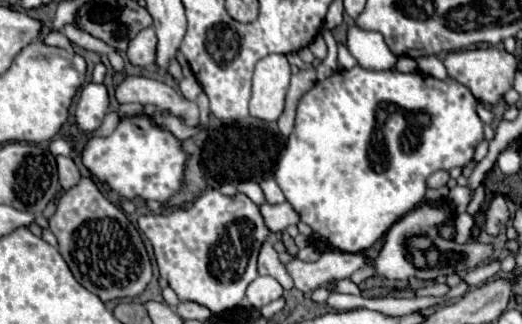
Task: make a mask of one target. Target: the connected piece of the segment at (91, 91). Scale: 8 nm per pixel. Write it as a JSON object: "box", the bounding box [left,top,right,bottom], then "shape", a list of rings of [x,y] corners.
{"box":[75,84,109,134],"shape":[[[87,84],[81,90],[77,108],[75,108],[75,122],[81,134],[93,134],[103,122],[103,116],[109,108],[107,88],[103,84]]]}

